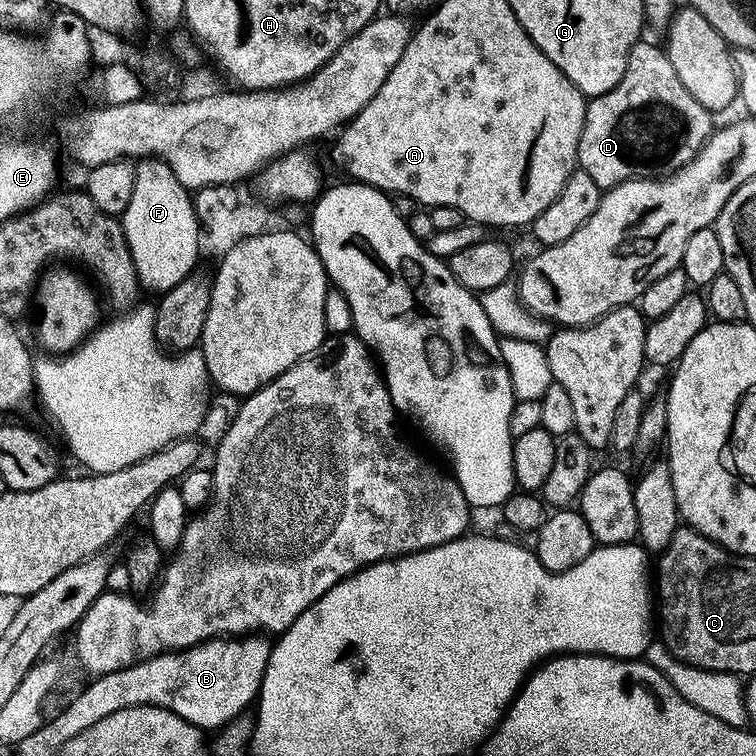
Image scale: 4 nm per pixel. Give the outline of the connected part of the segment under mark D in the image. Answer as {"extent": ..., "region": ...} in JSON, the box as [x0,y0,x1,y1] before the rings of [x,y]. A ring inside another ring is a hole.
{"extent":[578,38,714,190],"region":[[[641,38],[630,50],[626,70],[620,81],[606,94],[591,97],[587,101],[588,109],[582,126],[582,138],[578,142],[579,171],[590,174],[598,182],[601,190],[607,190],[627,180],[652,178],[657,174],[677,172],[702,147],[714,131],[713,113],[701,106],[698,101],[678,82],[674,66],[667,51],[647,38]]]}

